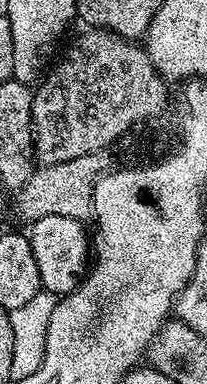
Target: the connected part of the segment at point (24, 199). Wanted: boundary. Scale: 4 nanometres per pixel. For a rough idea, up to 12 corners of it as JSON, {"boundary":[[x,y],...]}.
{"boundary":[[101,152],[38,167],[16,193],[26,222],[93,216]]}

